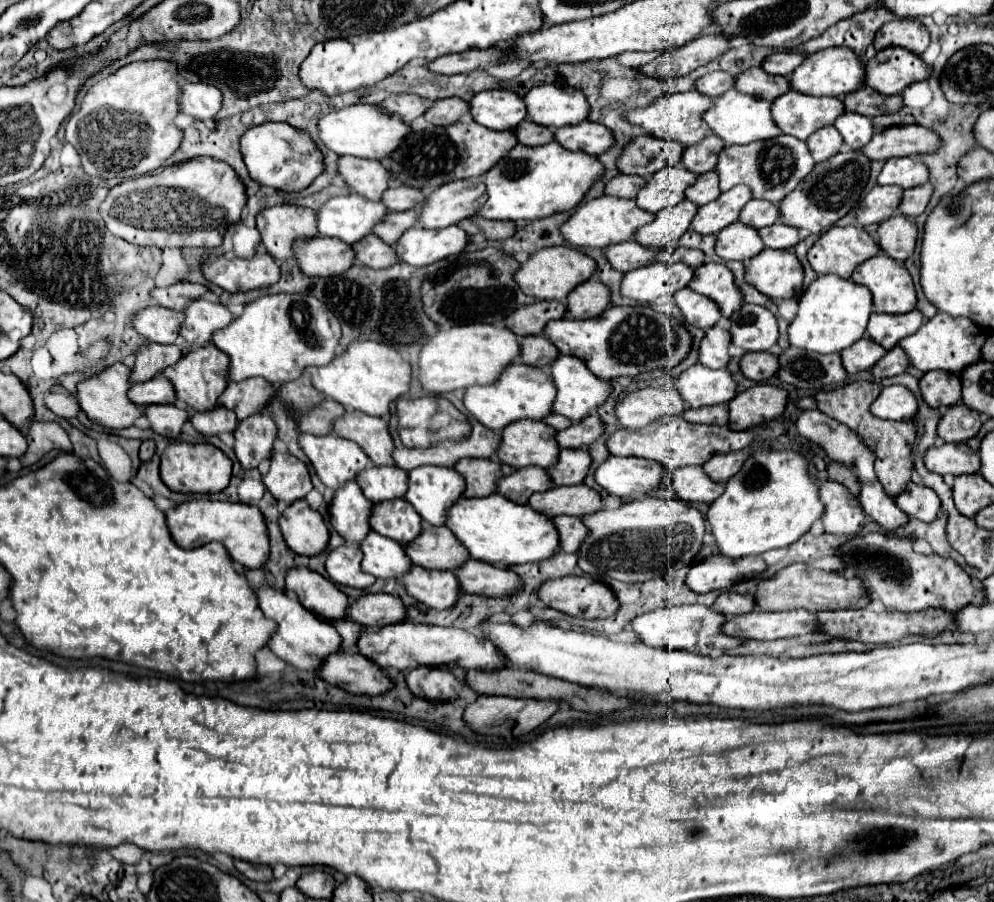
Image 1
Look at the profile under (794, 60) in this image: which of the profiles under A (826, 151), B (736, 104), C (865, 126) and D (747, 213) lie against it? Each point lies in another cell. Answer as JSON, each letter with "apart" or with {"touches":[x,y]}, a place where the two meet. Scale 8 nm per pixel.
{"A":"apart","B":"apart","C":"apart","D":"apart"}

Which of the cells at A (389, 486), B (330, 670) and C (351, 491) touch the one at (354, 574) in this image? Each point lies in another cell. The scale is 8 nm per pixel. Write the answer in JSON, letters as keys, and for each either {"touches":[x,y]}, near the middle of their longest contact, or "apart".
{"A":"apart","B":"apart","C":{"touches":[352,544]}}

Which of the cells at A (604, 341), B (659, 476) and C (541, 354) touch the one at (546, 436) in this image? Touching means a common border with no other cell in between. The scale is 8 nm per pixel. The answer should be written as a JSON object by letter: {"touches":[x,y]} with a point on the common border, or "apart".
{"A":"apart","B":"apart","C":"apart"}

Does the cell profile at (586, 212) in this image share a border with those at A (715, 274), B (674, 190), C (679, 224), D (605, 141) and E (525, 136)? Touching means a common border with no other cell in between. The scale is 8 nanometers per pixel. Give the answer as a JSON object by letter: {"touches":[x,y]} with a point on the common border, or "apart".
{"A":"apart","B":{"touches":[642,208]},"C":{"touches":[643,225]},"D":"apart","E":"apart"}

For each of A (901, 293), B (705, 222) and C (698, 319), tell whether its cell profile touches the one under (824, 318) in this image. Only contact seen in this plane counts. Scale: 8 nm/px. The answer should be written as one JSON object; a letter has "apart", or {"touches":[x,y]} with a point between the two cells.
{"A":{"touches":[868,289]},"B":"apart","C":"apart"}

